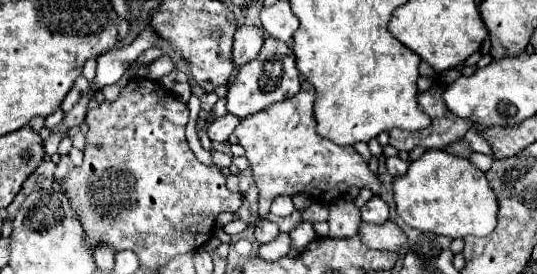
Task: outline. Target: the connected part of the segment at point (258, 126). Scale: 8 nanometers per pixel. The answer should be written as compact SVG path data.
M304 80L296 96L240 120L234 130L238 144L246 150L254 182L260 190L260 216L268 216L272 200L280 194L306 194L318 204L328 204L340 198L350 186L358 186L370 188L380 196L380 180L370 172L366 160L352 146L338 146L316 134L316 120L312 116L314 100L316 90Z

